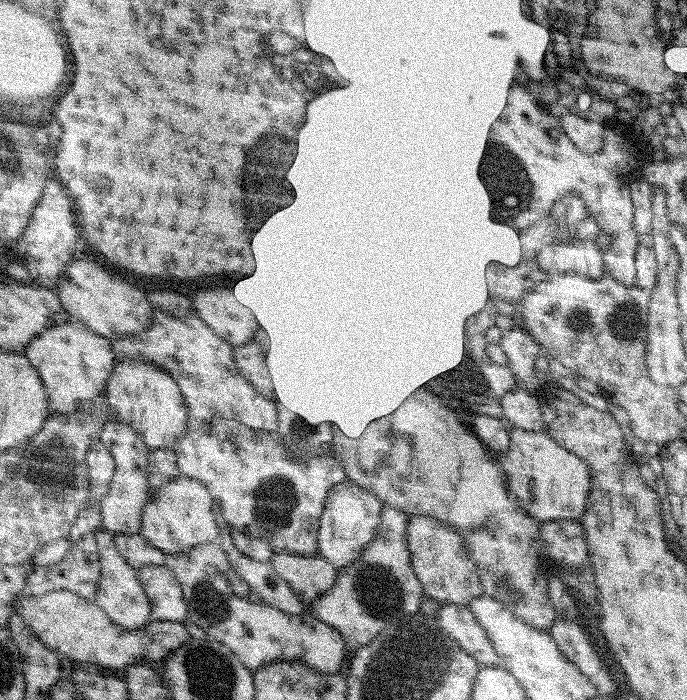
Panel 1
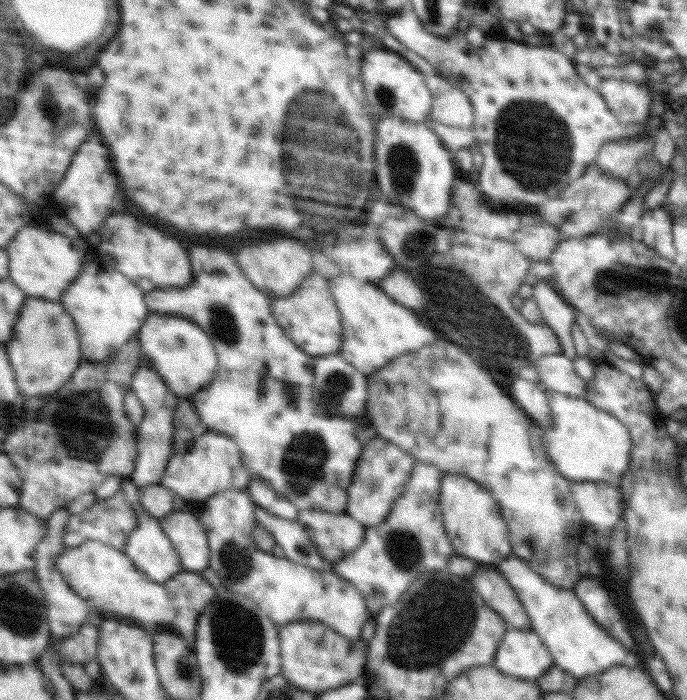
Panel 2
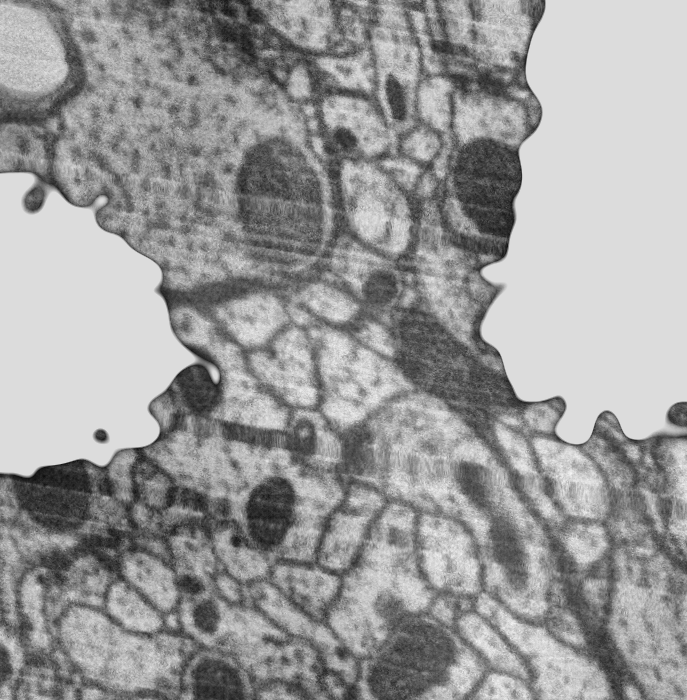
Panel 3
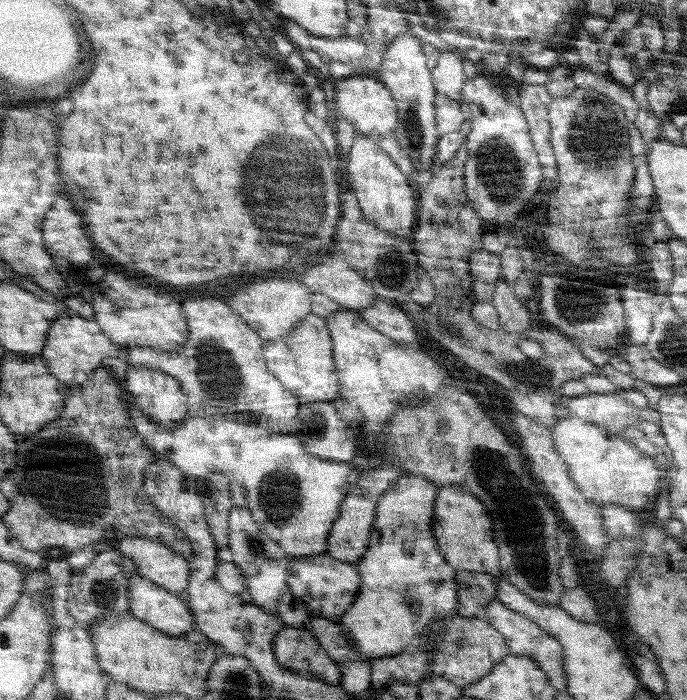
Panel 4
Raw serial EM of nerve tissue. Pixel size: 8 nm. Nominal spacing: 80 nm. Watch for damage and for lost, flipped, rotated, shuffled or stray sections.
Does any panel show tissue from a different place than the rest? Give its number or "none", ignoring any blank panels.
none

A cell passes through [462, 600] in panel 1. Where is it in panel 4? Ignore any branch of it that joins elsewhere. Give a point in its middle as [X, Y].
[465, 533]

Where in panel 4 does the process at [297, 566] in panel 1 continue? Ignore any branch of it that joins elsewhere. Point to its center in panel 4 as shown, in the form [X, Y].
[330, 588]

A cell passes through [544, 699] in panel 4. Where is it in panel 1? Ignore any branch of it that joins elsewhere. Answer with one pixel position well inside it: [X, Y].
[496, 691]

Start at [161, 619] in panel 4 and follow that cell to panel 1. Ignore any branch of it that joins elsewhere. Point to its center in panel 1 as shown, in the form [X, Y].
[120, 594]

